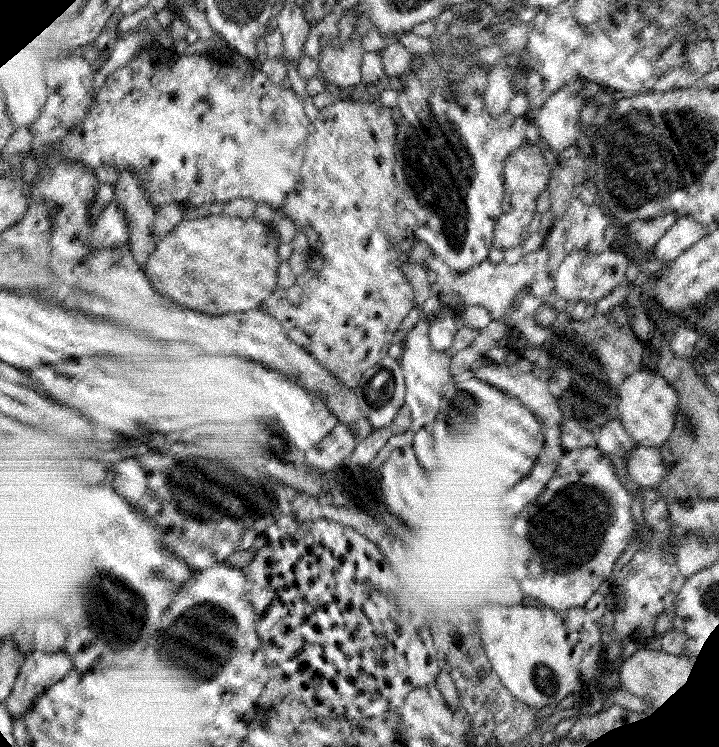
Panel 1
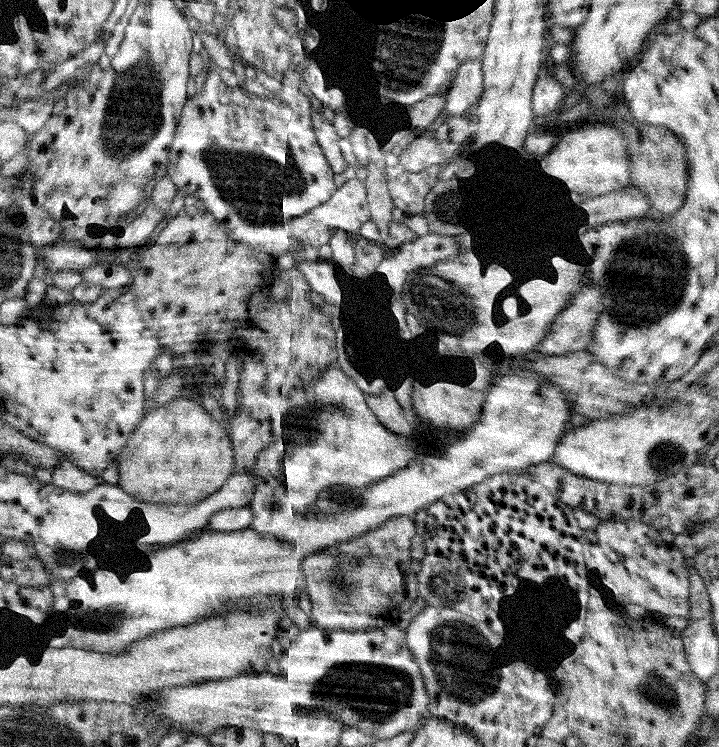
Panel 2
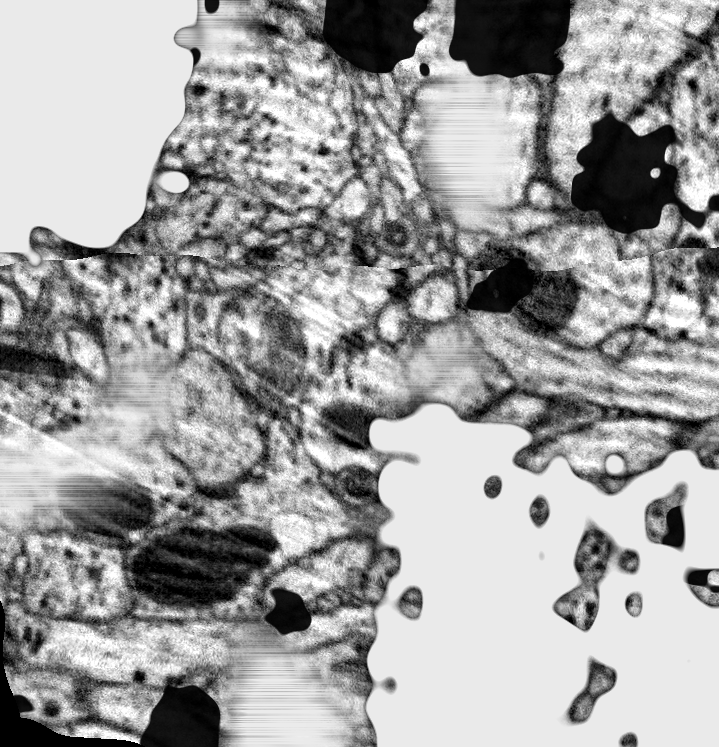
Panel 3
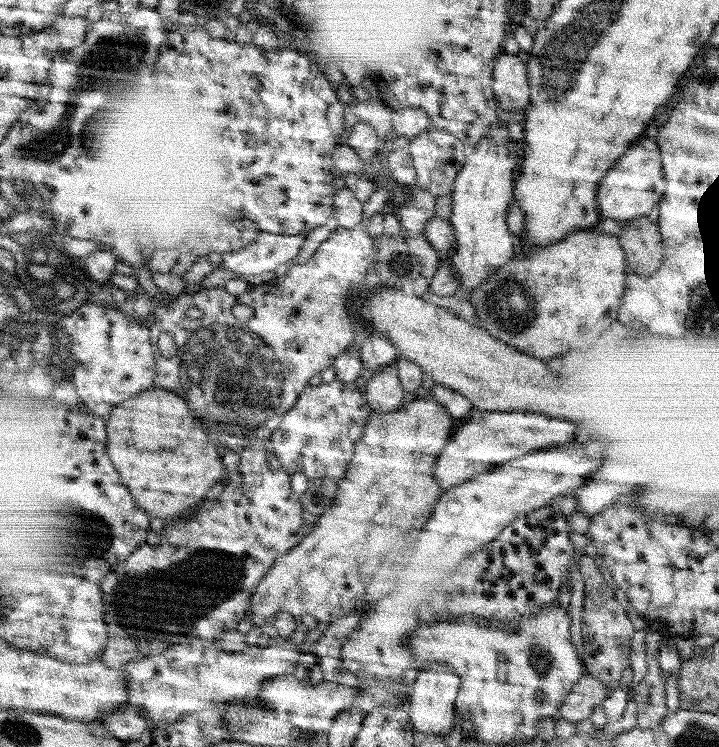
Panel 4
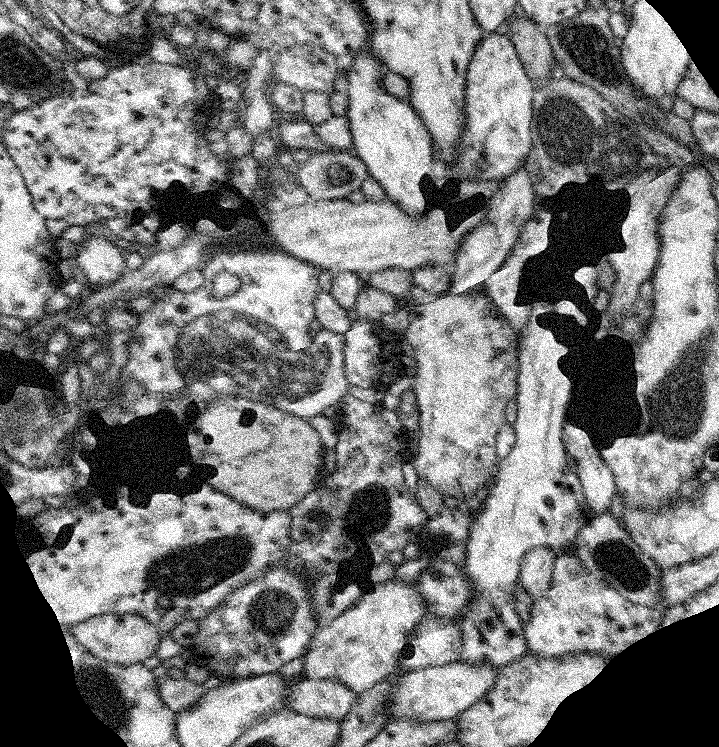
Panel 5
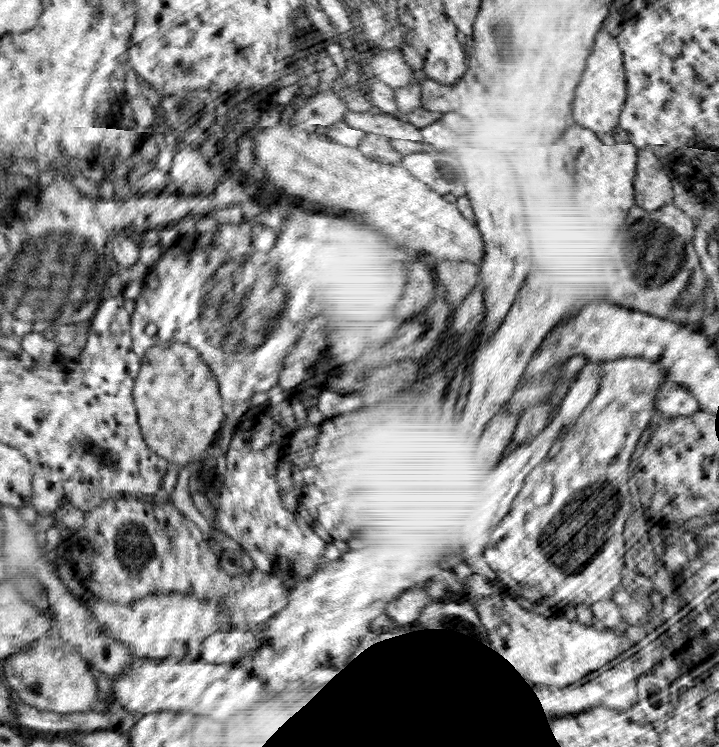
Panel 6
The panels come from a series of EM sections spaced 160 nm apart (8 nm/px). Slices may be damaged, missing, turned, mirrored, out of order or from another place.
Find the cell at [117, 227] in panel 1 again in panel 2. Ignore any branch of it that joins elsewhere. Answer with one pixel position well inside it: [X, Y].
[68, 476]

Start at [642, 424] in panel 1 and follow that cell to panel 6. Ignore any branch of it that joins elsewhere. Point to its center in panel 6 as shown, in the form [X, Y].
[600, 97]

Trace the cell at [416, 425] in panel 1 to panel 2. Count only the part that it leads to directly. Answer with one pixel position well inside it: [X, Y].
[326, 279]

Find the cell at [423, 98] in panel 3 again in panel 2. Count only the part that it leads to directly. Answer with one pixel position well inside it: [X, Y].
[467, 91]

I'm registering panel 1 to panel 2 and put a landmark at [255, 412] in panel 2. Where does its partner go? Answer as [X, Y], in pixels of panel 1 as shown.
[297, 304]

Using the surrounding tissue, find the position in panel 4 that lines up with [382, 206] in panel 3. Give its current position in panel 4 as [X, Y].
[376, 234]

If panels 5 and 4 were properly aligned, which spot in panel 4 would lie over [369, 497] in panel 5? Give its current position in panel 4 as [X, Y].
[226, 563]

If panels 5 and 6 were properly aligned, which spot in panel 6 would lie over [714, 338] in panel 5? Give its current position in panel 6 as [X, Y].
[600, 508]

